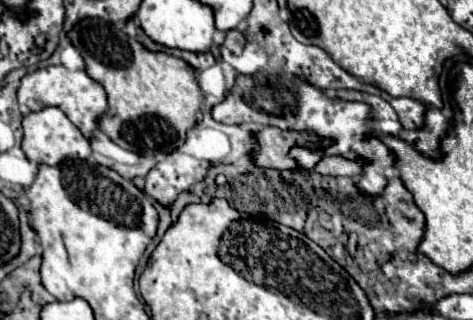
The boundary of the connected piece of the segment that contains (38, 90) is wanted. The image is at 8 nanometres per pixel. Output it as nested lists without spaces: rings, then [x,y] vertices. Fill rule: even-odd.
[[[61,64],[39,68],[35,72],[25,74],[19,82],[19,88],[17,88],[17,100],[19,100],[21,108],[25,108],[25,110],[41,110],[41,108],[47,108],[47,106],[57,106],[59,110],[63,110],[69,116],[69,120],[87,138],[91,138],[93,130],[97,128],[97,124],[95,124],[97,118],[107,110],[105,88],[99,82],[95,82],[93,78],[89,78],[87,72],[69,70]]]

